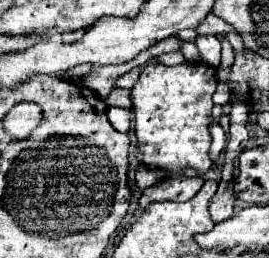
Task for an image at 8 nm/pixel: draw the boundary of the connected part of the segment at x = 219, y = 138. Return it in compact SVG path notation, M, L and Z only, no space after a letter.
M218 123L212 125L212 131L210 133L212 133L212 149L210 149L210 155L214 157L212 161L218 161L218 155L220 155L220 151L226 145L226 135L224 135L224 131L222 131L222 127Z

